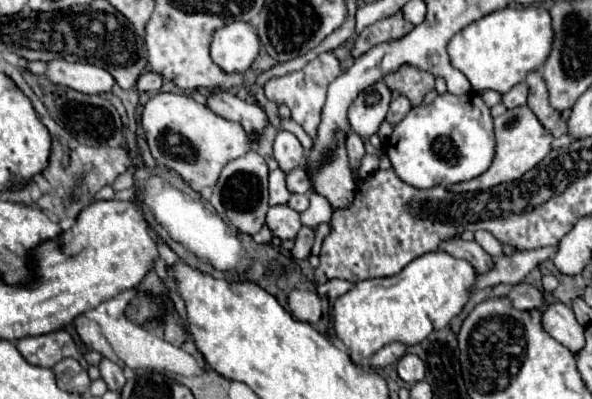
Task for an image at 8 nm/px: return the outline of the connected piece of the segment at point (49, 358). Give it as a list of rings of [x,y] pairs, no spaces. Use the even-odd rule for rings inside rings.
[[[64,329],[18,339],[20,355],[38,367],[54,367],[64,357],[78,357],[76,343]]]

